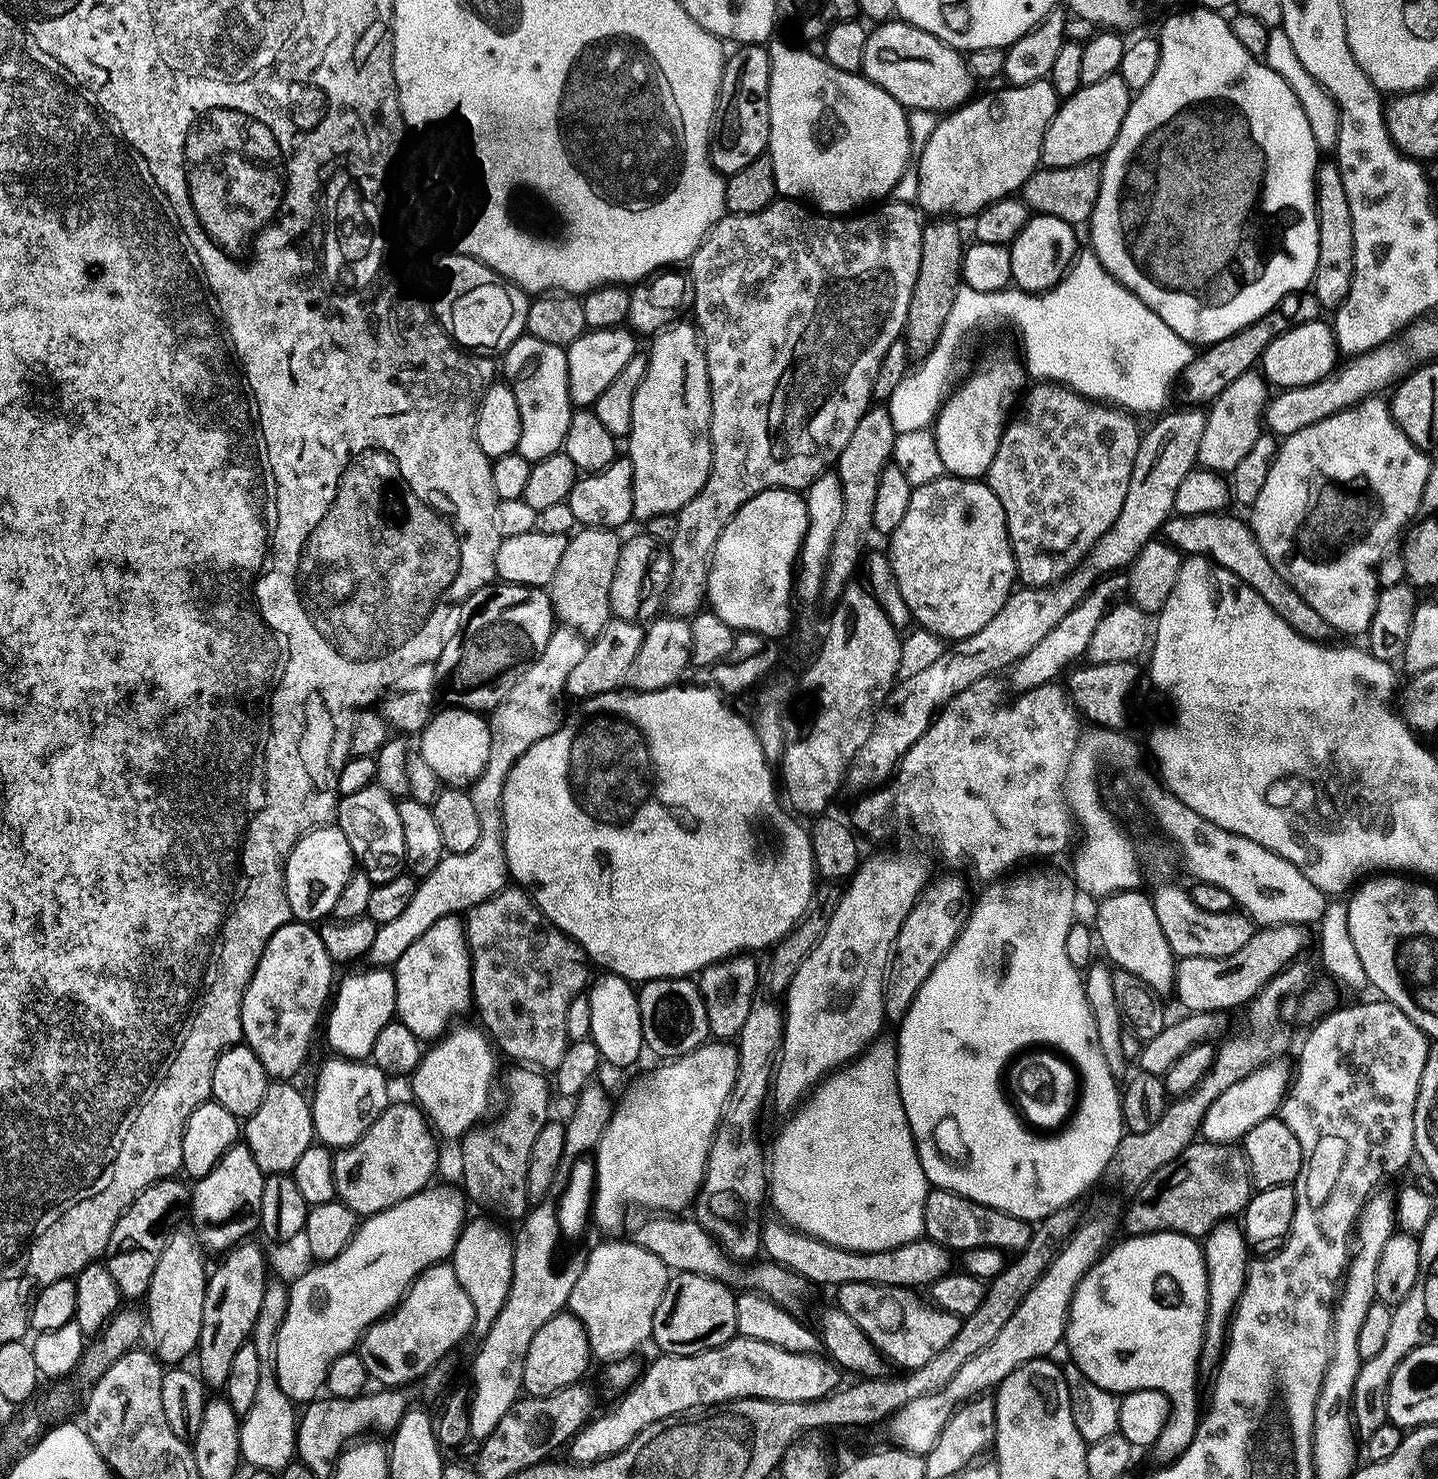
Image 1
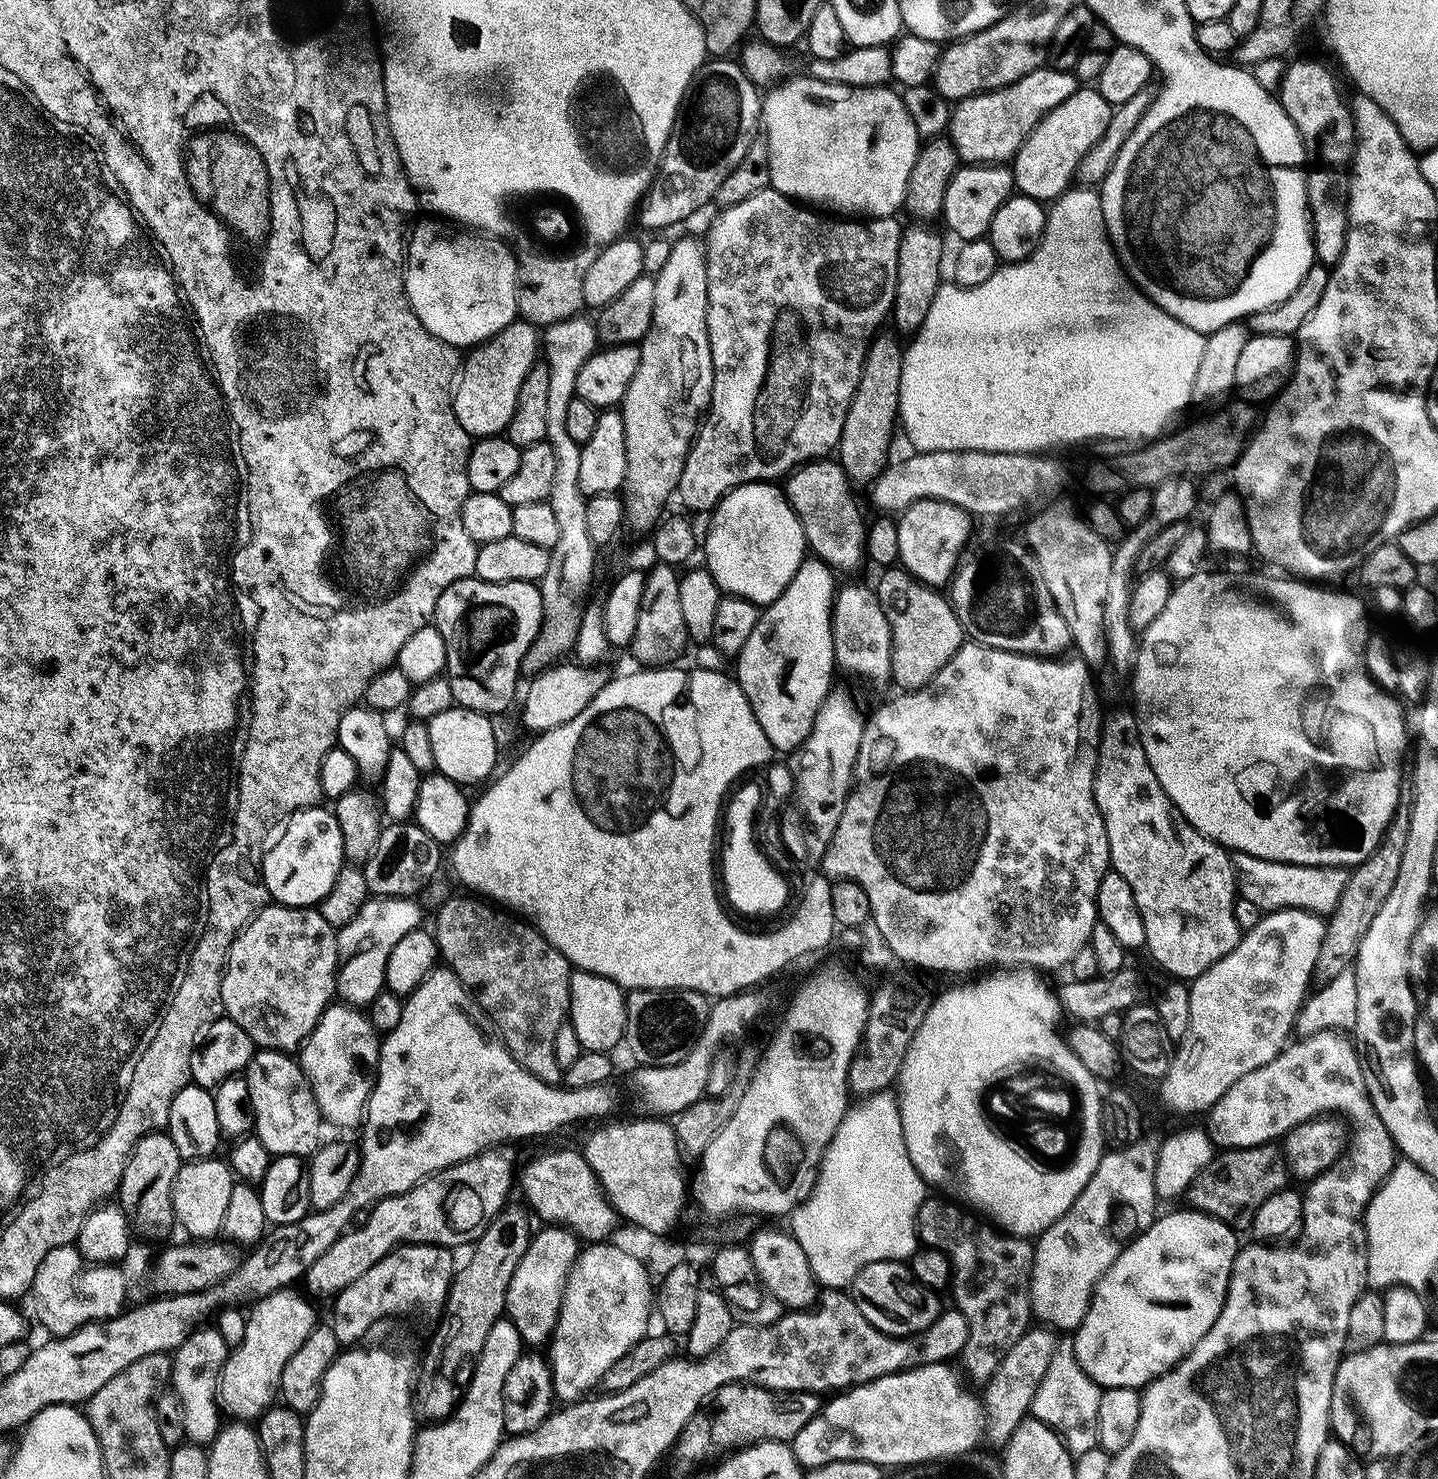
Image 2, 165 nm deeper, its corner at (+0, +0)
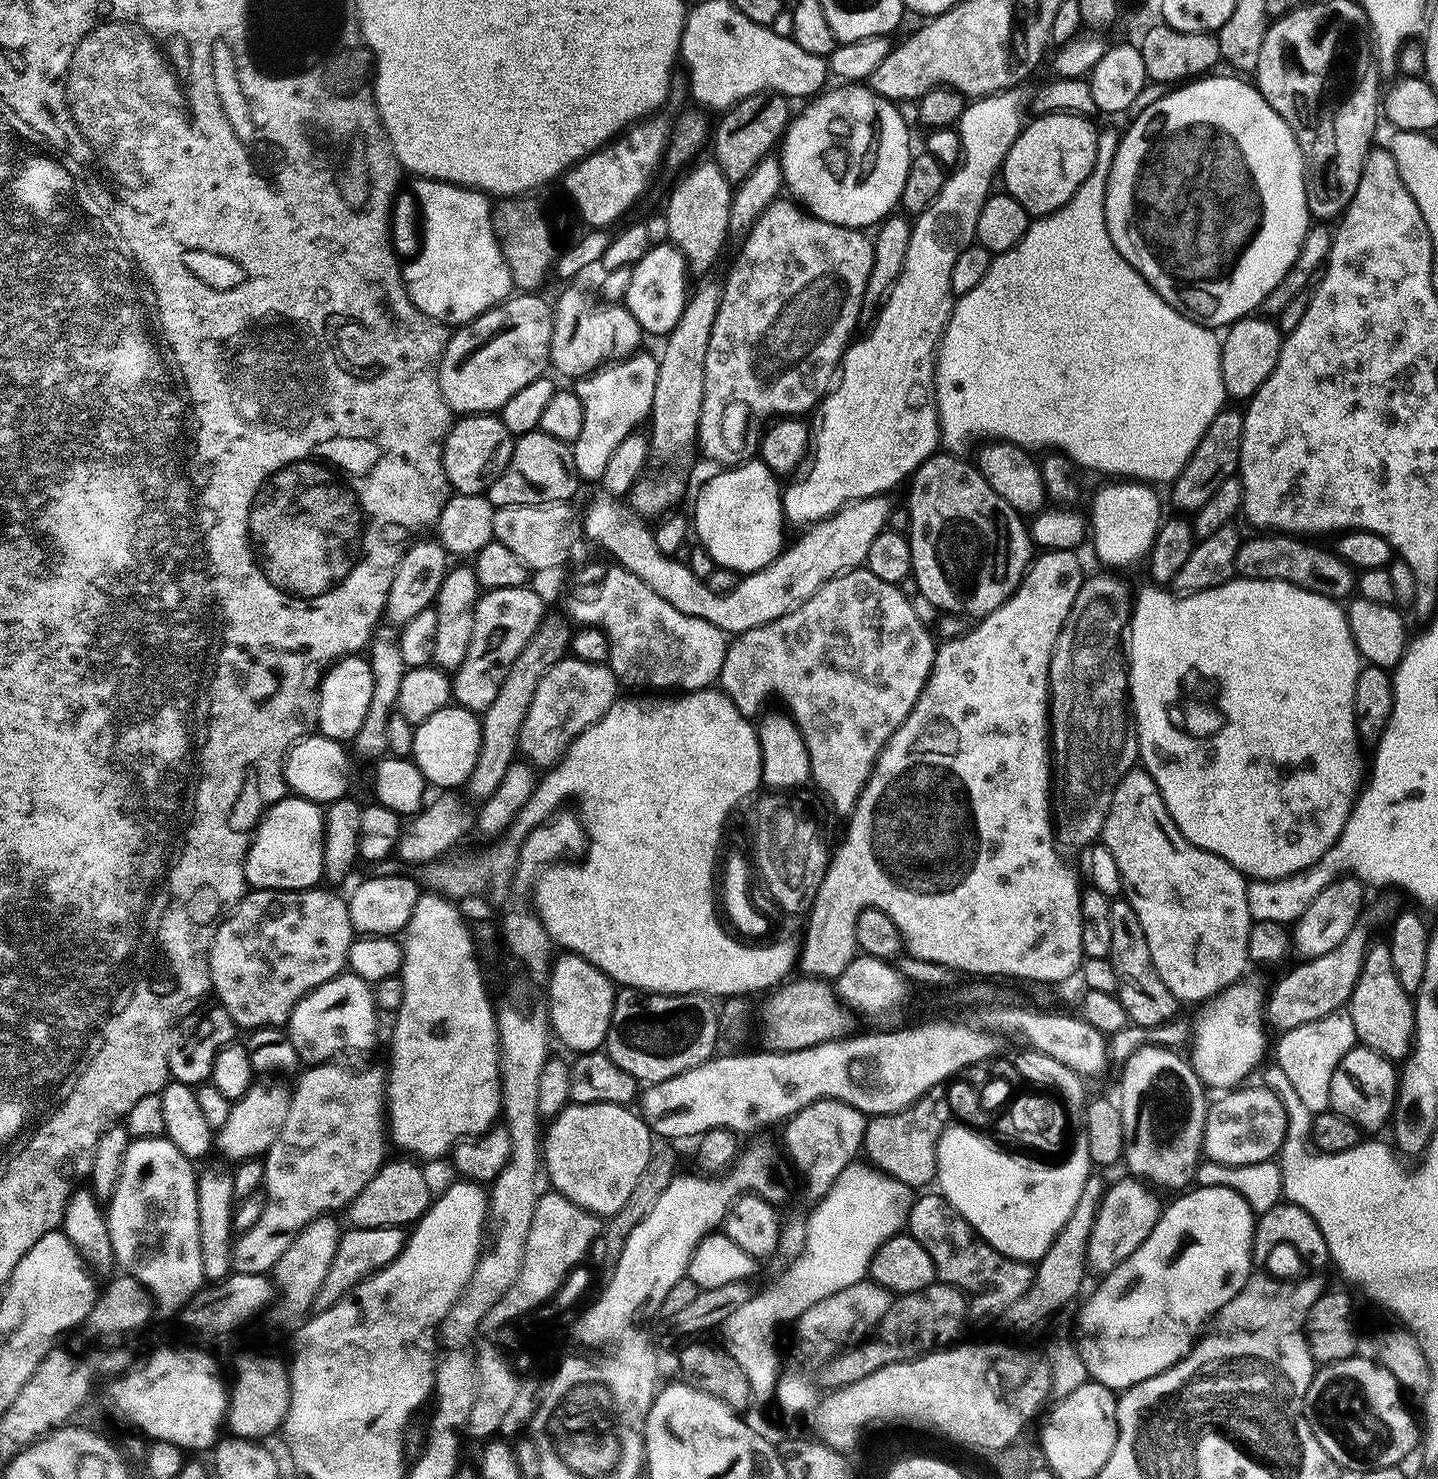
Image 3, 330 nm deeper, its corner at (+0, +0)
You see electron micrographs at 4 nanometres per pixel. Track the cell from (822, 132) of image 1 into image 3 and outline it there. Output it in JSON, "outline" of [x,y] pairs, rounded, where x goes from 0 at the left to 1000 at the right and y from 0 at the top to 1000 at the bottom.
{"outline":[[[584,58],[582,62],[579,61],[574,62],[572,64],[567,66],[561,71],[562,74],[559,76],[554,78],[551,83],[548,85],[547,90],[544,95],[544,101],[545,103],[542,103],[541,108],[544,114],[545,114],[545,124],[547,129],[551,129],[551,133],[556,135],[560,141],[564,145],[568,146],[570,149],[574,149],[578,151],[582,151],[586,154],[594,154],[596,156],[604,156],[604,154],[608,155],[610,153],[615,151],[618,146],[624,143],[624,139],[628,134],[628,129],[630,127],[631,118],[633,118],[633,114],[636,106],[636,101],[634,101],[634,92],[633,87],[627,81],[624,71],[621,68],[613,66],[610,62],[606,62],[604,58]]]}

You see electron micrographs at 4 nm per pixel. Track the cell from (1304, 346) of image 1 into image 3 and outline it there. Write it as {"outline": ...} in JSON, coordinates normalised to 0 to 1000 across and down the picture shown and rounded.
{"outline":[[[866,215],[856,220],[850,230],[848,244],[851,264],[855,270],[869,271],[878,264],[878,261],[886,253],[894,228],[889,221],[882,215]]]}

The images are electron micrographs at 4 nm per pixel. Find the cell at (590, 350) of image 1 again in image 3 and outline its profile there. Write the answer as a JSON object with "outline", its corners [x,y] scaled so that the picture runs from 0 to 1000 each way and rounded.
{"outline":[[[467,164],[454,166],[449,172],[449,174],[446,174],[446,177],[444,177],[439,182],[435,207],[438,212],[444,215],[451,228],[464,229],[471,220],[480,202],[478,187],[480,187],[478,176]]]}

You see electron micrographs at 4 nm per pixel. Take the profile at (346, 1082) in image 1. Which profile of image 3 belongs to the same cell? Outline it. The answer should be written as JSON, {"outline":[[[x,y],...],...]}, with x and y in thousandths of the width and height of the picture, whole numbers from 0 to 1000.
{"outline":[[[240,659],[233,660],[223,668],[220,668],[211,677],[206,681],[203,686],[202,700],[207,710],[209,717],[212,720],[230,719],[236,717],[236,714],[253,714],[261,709],[261,700],[264,698],[261,672],[259,666],[256,665],[250,660]]]}

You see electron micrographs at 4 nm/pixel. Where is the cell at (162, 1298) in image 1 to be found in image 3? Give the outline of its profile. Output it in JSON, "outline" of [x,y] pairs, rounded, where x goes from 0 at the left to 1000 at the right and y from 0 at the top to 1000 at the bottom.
{"outline":[[[176,732],[175,736],[161,746],[161,753],[157,761],[150,769],[150,776],[157,784],[167,784],[164,786],[175,786],[179,783],[186,782],[186,778],[196,767],[196,761],[199,761],[199,756],[202,750],[203,738],[201,734],[200,736],[197,733]]]}

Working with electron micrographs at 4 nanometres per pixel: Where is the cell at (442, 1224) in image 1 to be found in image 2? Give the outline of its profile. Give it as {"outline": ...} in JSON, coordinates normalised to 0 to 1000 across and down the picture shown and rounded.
{"outline":[[[206,872],[192,874],[182,879],[175,885],[176,887],[175,890],[172,892],[172,901],[170,903],[170,909],[168,910],[167,915],[165,917],[163,915],[156,923],[156,929],[152,936],[152,943],[155,954],[158,957],[159,955],[162,957],[161,959],[162,961],[177,961],[179,959],[183,958],[184,955],[190,951],[192,948],[191,947],[192,944],[194,945],[195,941],[195,933],[200,922],[221,897],[219,883],[213,877],[208,876],[204,873]]]}

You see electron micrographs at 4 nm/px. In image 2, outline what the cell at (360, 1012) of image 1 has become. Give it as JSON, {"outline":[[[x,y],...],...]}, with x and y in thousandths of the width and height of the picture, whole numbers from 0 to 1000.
{"outline":[[[257,608],[243,626],[236,628],[236,659],[234,670],[237,677],[251,683],[258,680],[268,670],[270,651],[274,640],[287,630],[293,629],[295,617],[289,608]]]}

